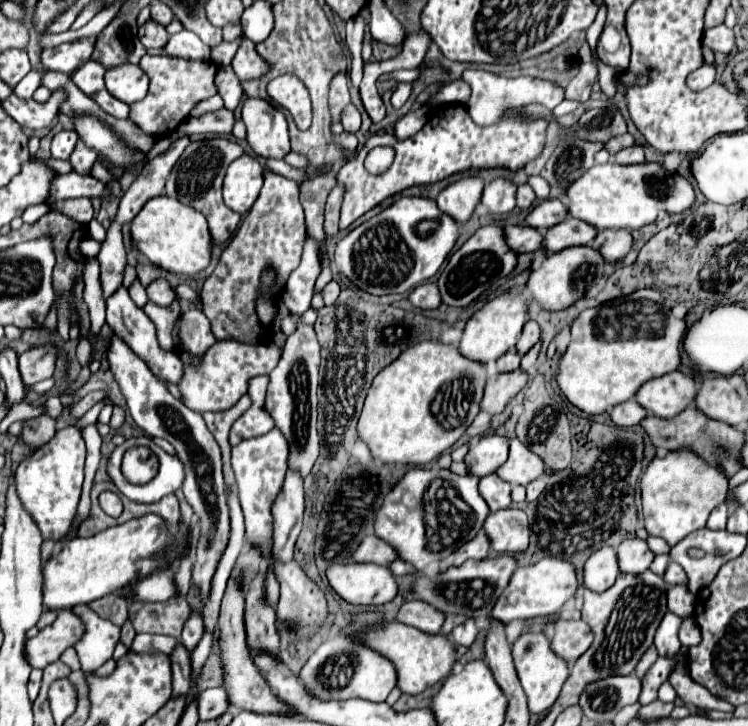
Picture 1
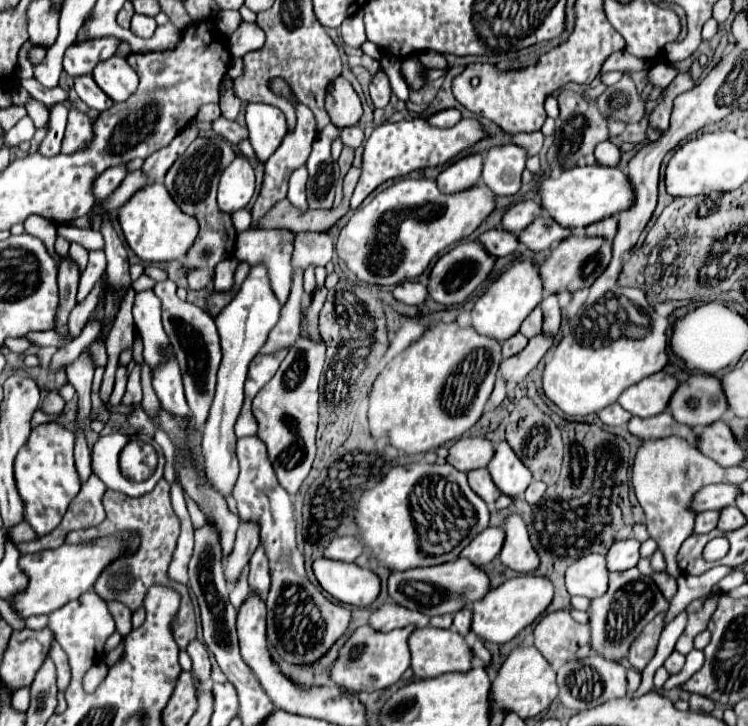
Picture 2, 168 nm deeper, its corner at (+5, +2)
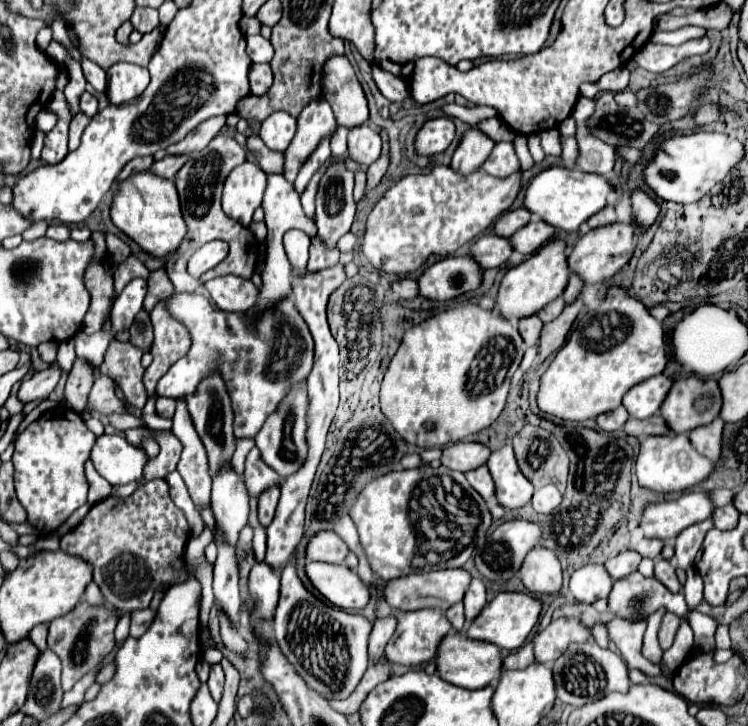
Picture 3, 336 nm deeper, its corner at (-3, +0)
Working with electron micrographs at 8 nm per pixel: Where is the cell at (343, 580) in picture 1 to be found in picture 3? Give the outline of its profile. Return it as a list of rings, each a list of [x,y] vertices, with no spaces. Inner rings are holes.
[[[307,562],[305,574],[313,588],[337,608],[361,610],[369,602],[369,588],[345,564]]]

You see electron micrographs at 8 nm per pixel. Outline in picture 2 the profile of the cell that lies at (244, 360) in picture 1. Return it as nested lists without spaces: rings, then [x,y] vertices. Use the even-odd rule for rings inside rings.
[[[293,288],[291,294],[289,294],[289,300],[287,304],[281,308],[281,320],[277,322],[277,326],[269,332],[265,344],[261,346],[261,356],[265,354],[273,354],[273,352],[279,352],[279,350],[287,350],[295,344],[297,336],[299,336],[299,318],[297,318],[297,312],[301,308],[301,288]]]

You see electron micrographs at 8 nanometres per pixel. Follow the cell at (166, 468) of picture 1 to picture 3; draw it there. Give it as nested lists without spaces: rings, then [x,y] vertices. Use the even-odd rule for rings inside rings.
[[[97,436],[91,450],[91,462],[95,470],[113,486],[129,484],[143,476],[143,466],[149,460],[145,450],[131,446],[125,436]]]

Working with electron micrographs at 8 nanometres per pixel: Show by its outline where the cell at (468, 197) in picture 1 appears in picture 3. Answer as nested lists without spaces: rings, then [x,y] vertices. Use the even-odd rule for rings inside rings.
[[[477,128],[465,130],[459,140],[459,146],[453,154],[451,168],[461,174],[469,174],[473,170],[479,170],[479,166],[491,154],[493,146],[495,146],[495,142],[487,134],[483,134],[481,130],[477,130]]]

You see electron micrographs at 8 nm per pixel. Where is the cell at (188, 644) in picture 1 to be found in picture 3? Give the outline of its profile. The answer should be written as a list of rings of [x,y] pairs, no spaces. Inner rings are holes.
[[[219,664],[211,666],[211,676],[209,676],[207,686],[209,686],[209,692],[211,692],[211,696],[213,696],[215,702],[221,700],[221,694],[223,694],[223,682],[225,682],[225,678],[223,678],[223,670],[221,670],[221,666],[219,666]]]

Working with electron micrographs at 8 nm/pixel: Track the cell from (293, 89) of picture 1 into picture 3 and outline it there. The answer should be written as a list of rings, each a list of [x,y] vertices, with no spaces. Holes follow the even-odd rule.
[[[325,98],[311,100],[297,118],[297,134],[289,148],[285,150],[285,178],[295,182],[299,168],[309,158],[309,154],[317,148],[325,134],[333,134],[337,128],[333,110]]]

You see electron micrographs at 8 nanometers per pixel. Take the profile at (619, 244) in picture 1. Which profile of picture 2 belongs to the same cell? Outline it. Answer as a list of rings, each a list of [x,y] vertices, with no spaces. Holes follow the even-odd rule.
[[[611,216],[611,218],[599,220],[597,224],[591,224],[589,228],[585,228],[585,234],[587,236],[599,236],[605,240],[613,240],[617,234],[617,218]]]

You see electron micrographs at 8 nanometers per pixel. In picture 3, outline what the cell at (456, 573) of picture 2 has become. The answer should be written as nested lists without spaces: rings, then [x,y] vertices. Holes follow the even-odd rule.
[[[437,570],[429,574],[409,574],[405,578],[389,580],[385,584],[385,598],[391,608],[395,610],[421,610],[421,608],[441,608],[447,610],[453,604],[463,600],[463,594],[471,582],[471,576],[467,570]]]

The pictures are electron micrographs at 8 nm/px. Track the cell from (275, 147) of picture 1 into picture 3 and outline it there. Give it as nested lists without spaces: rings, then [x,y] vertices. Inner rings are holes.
[[[275,112],[267,120],[263,120],[259,136],[269,150],[283,152],[291,144],[293,136],[295,136],[295,128],[297,128],[297,124],[291,114]]]

